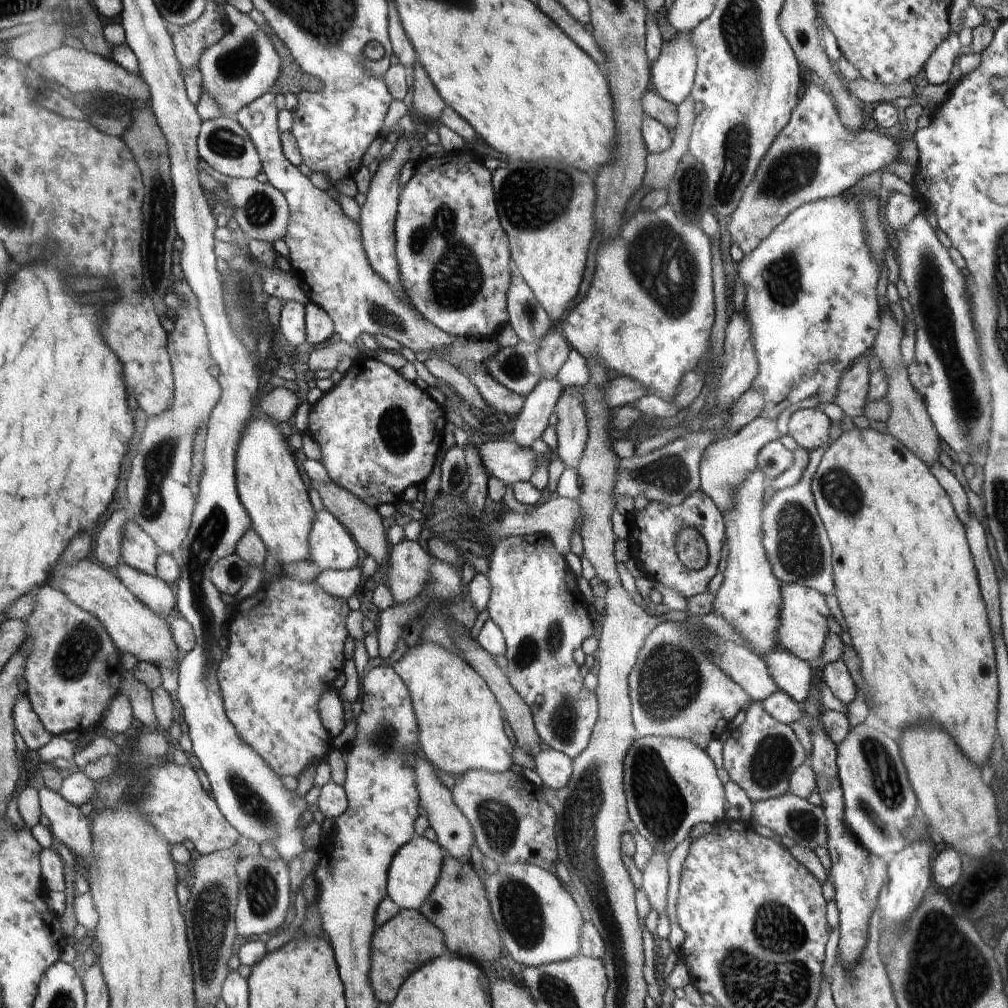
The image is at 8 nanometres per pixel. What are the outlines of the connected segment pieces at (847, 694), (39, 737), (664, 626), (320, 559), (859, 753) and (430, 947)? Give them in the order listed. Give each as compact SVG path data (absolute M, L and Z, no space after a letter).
M843 660L825 664L822 670L823 681L830 688L834 696L844 705L849 705L857 696L855 682Z
M22 692L18 696L14 716L17 724L16 730L21 734L29 750L42 750L46 744L54 740L55 734L46 728L28 693Z
M716 614L688 616L683 622L664 621L658 624L642 643L640 652L628 675L631 716L638 724L640 736L672 736L693 740L698 748L708 748L717 738L723 739L728 722L746 706L749 693L726 676L702 648L700 628L732 640L752 651L750 644Z
M326 508L318 512L310 535L313 561L320 570L352 569L358 564L358 550L346 527Z
M865 723L851 728L837 746L846 824L872 856L887 861L908 846L902 832L910 824L916 808L916 796L908 782L900 751L901 748L892 738Z
M401 909L398 914L376 928L372 944L372 984L378 1000L392 1004L399 988L424 963L448 955L445 934L419 910Z

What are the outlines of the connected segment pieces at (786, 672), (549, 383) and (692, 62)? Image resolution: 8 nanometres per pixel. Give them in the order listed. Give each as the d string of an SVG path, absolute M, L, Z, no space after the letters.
M781 647L761 657L779 690L788 694L792 700L804 705L813 694L814 669L812 666L801 657Z
M554 378L541 379L536 390L525 397L524 410L515 417L514 440L516 444L531 448L532 442L540 438L548 424L548 418L555 410L562 393L562 384Z
M676 32L672 40L664 40L660 56L654 62L652 89L676 106L684 103L696 82L698 63L694 32Z

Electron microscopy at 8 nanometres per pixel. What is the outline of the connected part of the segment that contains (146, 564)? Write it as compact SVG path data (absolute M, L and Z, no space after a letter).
M136 519L128 522L125 532L122 551L124 563L152 576L158 575L158 562L162 552L158 541Z

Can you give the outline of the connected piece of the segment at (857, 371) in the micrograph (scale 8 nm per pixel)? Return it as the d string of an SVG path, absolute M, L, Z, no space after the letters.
M866 354L862 360L854 365L838 387L837 398L834 404L840 408L844 415L850 418L865 415L865 406L869 398L869 380L871 371L868 368L870 356Z

